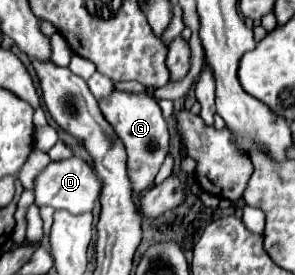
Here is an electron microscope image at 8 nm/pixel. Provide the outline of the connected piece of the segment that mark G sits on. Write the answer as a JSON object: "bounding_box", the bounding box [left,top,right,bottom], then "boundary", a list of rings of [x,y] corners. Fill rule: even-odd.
{"bounding_box":[98,90,170,194],"boundary":[[[114,90],[108,98],[102,98],[98,104],[100,104],[104,118],[112,124],[114,132],[120,136],[120,140],[126,146],[128,176],[132,180],[134,194],[148,190],[154,184],[154,176],[158,174],[158,170],[168,154],[168,140],[170,140],[168,124],[162,116],[158,102],[154,104],[154,98],[150,98],[146,92],[132,94],[132,92]]]}

